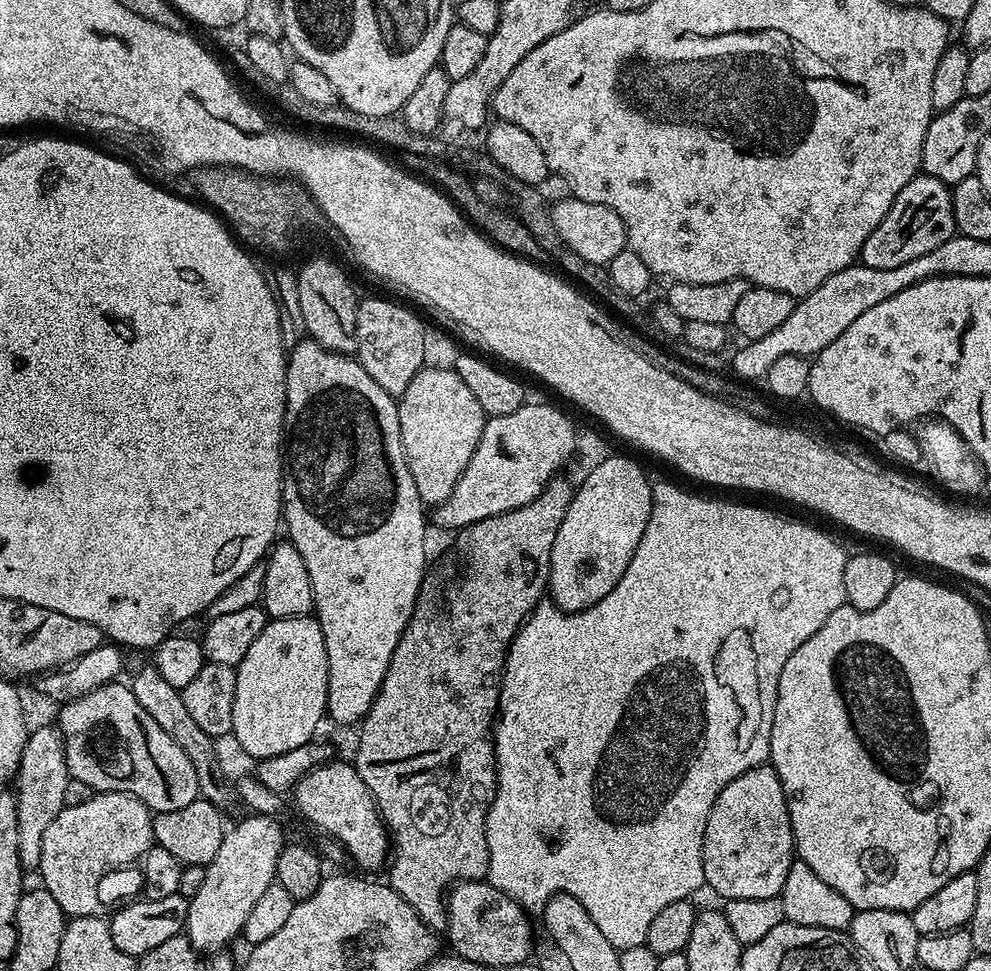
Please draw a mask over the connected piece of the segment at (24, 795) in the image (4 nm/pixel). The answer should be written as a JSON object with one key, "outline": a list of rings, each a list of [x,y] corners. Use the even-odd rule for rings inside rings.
{"outline":[[[48,724],[42,725],[41,728],[33,727],[28,733],[28,741],[20,759],[20,770],[14,780],[21,868],[39,869],[42,858],[42,834],[46,834],[46,826],[50,826],[50,822],[54,822],[54,818],[58,818],[58,814],[66,806],[64,799],[69,779],[64,753],[64,735],[59,727],[52,725],[51,728]]]}

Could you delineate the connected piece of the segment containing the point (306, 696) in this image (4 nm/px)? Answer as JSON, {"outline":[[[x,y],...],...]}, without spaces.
{"outline":[[[311,615],[269,619],[235,670],[231,735],[236,736],[246,755],[253,756],[253,761],[286,754],[316,736],[316,727],[328,710],[326,642],[319,620]]]}

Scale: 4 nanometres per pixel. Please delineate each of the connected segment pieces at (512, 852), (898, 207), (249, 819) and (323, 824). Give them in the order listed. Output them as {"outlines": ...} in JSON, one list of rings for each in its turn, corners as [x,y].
{"outlines":[[[[676,484],[652,485],[652,509],[650,510],[650,522],[646,526],[646,534],[642,534],[642,542],[638,542],[638,550],[634,550],[634,558],[630,558],[630,566],[626,566],[626,574],[594,606],[583,608],[581,612],[563,612],[557,604],[542,602],[531,614],[524,624],[516,632],[516,637],[512,639],[512,644],[508,647],[508,657],[504,663],[504,683],[500,686],[500,706],[498,715],[494,721],[494,743],[496,746],[496,796],[492,800],[492,805],[486,818],[486,842],[488,843],[488,875],[487,883],[492,884],[499,892],[504,892],[510,898],[514,898],[525,910],[540,910],[552,895],[559,892],[572,894],[578,898],[586,912],[594,918],[594,923],[610,940],[614,947],[619,950],[633,948],[645,943],[650,934],[650,922],[658,918],[661,910],[666,910],[670,902],[678,902],[695,897],[695,892],[699,888],[705,887],[704,883],[704,859],[702,850],[704,849],[704,835],[706,834],[706,818],[710,818],[710,810],[714,806],[714,798],[722,794],[722,790],[734,778],[746,774],[746,770],[756,768],[758,765],[768,760],[770,750],[770,730],[774,722],[774,706],[776,705],[776,695],[778,694],[778,678],[782,674],[782,666],[786,666],[786,661],[810,634],[814,634],[834,614],[834,610],[845,607],[844,583],[842,574],[844,573],[844,562],[846,552],[843,552],[830,537],[824,532],[819,532],[816,528],[811,528],[808,524],[803,524],[800,520],[787,520],[784,516],[775,516],[772,512],[767,512],[764,508],[755,508],[752,504],[727,504],[724,500],[711,500],[708,496],[699,496],[696,492],[687,492],[684,488],[679,488]]],[[[917,174],[910,182],[906,182],[906,186],[902,186],[902,194],[894,198],[894,206],[890,206],[886,218],[882,218],[874,234],[866,238],[858,260],[859,263],[878,270],[886,270],[890,266],[902,266],[902,262],[910,262],[910,258],[918,258],[918,254],[930,254],[930,250],[942,246],[942,242],[946,242],[955,235],[957,235],[957,230],[954,222],[951,187],[933,176]]],[[[259,814],[245,815],[245,820],[240,820],[236,825],[229,827],[224,833],[222,846],[218,846],[218,854],[206,865],[206,878],[202,878],[202,886],[198,894],[191,896],[188,902],[188,922],[186,935],[190,943],[201,954],[211,954],[228,946],[232,939],[239,937],[244,930],[246,918],[254,907],[254,902],[266,894],[266,890],[274,883],[278,854],[285,846],[284,828],[274,816],[261,816]]],[[[329,762],[318,764],[312,768],[305,776],[301,777],[295,784],[294,795],[296,794],[296,804],[300,807],[300,812],[312,824],[317,824],[325,833],[325,837],[337,840],[343,844],[349,861],[353,860],[360,868],[380,868],[383,869],[390,860],[390,837],[388,827],[384,825],[384,819],[380,817],[378,806],[362,778],[358,774],[355,763],[336,764]]]]}

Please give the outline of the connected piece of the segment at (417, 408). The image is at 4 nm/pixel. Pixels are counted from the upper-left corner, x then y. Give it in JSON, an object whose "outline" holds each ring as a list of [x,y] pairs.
{"outline":[[[423,367],[399,397],[398,407],[404,452],[420,499],[428,506],[446,502],[482,438],[486,417],[478,398],[453,369]]]}

